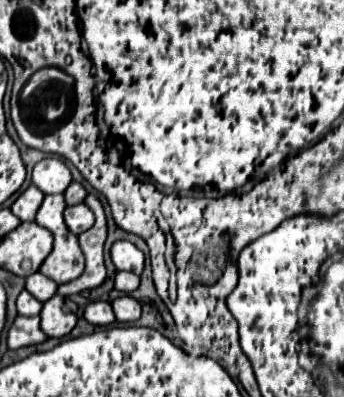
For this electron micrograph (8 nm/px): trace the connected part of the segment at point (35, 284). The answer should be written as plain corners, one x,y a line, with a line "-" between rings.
34,273
34,275
26,277
26,289
42,303
56,295
56,287
58,287
58,283
54,283
52,279
48,279
42,273

